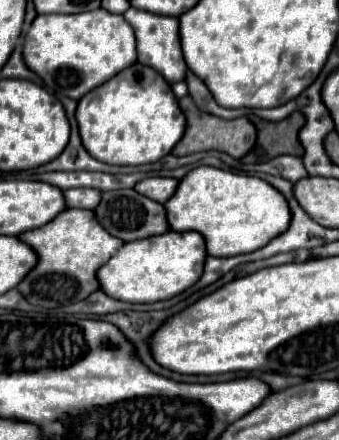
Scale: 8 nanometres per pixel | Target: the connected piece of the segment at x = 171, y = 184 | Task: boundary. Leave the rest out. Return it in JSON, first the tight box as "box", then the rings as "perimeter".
{"box":[134,176,180,204],"perimeter":[[[160,176],[144,178],[134,186],[134,190],[152,198],[152,200],[156,200],[156,202],[160,202],[160,204],[164,204],[174,196],[174,192],[178,188],[178,182],[180,180],[176,180],[176,178],[160,178]]]}

